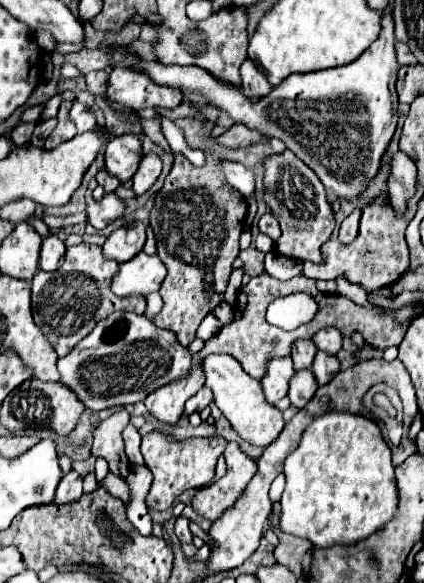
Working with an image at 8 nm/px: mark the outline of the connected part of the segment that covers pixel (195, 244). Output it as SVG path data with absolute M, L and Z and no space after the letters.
M206 151L206 165L194 167L188 159L176 155L172 171L150 213L150 225L158 239L158 257L168 269L160 287L164 307L154 317L154 323L162 329L172 329L182 345L190 345L196 339L200 321L224 301L232 263L240 251L238 237L244 229L248 205L246 199L226 183L218 169L220 161L222 157Z

